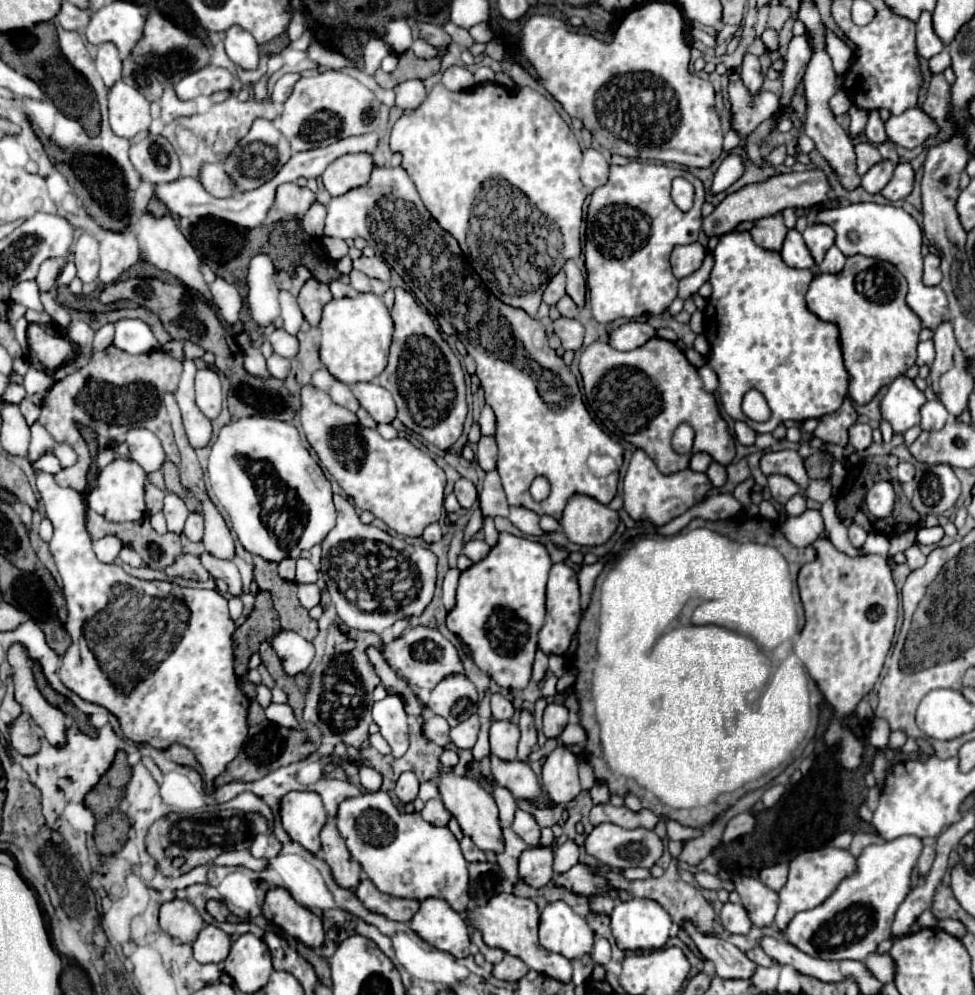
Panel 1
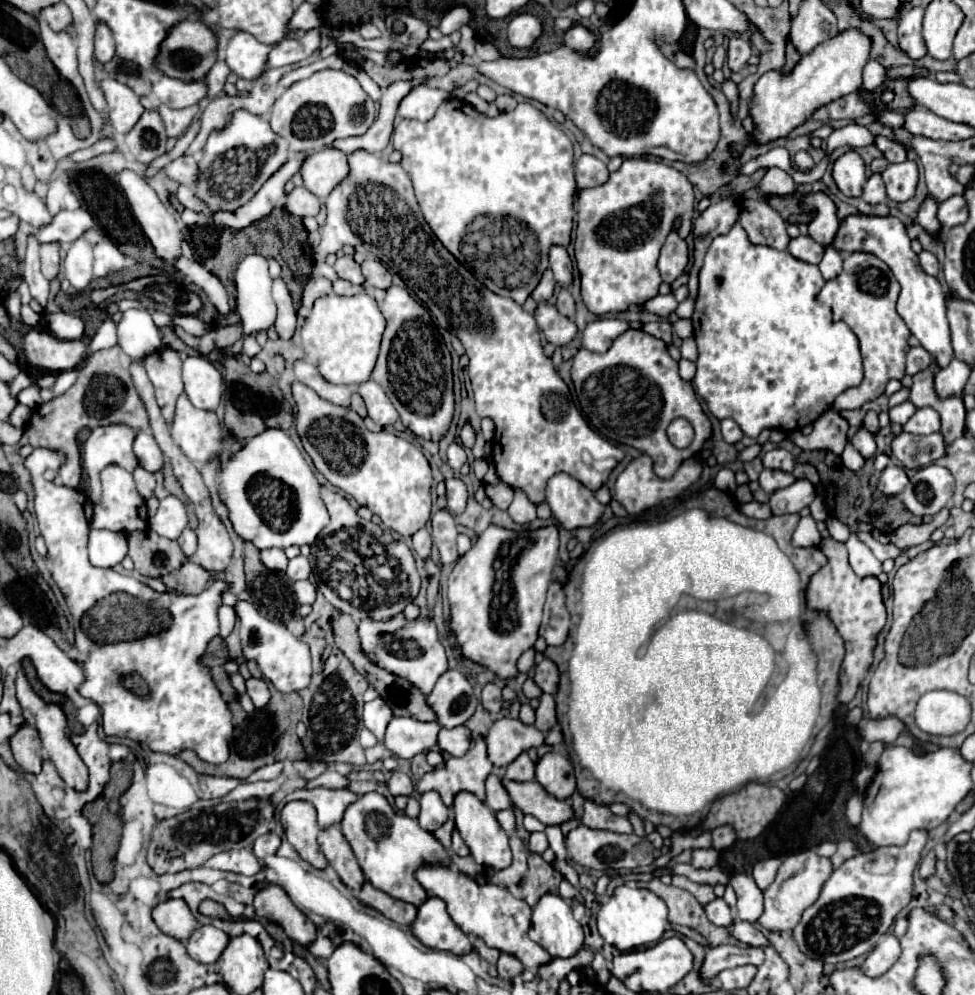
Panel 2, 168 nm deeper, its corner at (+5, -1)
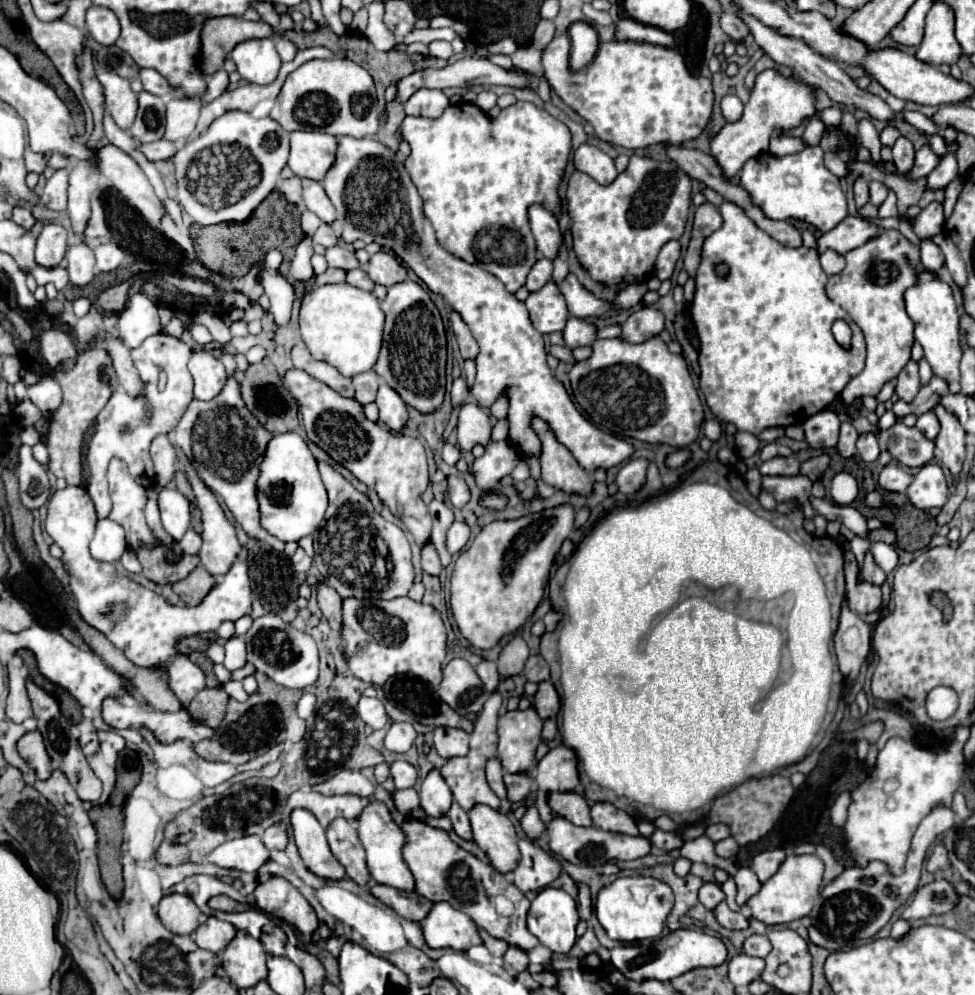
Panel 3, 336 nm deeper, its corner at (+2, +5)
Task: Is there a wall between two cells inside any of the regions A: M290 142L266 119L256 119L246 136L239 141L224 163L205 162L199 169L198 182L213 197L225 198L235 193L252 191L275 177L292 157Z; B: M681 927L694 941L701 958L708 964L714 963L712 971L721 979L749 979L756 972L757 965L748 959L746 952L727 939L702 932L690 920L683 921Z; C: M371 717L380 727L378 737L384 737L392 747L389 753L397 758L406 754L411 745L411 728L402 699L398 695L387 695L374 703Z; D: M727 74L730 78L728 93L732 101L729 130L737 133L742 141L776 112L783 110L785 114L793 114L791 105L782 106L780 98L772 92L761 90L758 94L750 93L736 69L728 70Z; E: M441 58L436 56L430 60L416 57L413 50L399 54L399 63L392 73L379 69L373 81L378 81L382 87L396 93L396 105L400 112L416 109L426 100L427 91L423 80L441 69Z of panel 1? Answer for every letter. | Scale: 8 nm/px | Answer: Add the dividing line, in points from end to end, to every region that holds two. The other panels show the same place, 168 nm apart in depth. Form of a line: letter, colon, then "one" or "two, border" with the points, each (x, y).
A: two, border (225, 165), (226, 174), (238, 190)
B: one
C: one
D: one
E: two, border (422, 80), (415, 77), (406, 79), (400, 82), (393, 91)

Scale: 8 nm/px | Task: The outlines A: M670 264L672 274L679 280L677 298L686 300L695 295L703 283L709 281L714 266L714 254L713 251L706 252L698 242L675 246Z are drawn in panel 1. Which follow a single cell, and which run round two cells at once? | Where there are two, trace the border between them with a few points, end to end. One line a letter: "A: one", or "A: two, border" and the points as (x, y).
A: two, border (706, 252), (699, 267), (688, 276), (684, 276), (679, 280)

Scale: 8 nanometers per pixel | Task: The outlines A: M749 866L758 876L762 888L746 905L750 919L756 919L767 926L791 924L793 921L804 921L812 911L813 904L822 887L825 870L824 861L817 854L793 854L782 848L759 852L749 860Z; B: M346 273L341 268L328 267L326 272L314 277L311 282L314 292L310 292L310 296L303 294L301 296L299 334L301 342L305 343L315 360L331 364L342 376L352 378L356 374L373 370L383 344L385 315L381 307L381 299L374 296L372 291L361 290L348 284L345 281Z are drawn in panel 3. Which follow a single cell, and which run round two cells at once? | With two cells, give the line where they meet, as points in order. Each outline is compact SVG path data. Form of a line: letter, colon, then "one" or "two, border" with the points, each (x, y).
A: two, border (788, 851), (775, 872), (762, 883)
B: two, border (345, 281), (329, 283), (314, 287)

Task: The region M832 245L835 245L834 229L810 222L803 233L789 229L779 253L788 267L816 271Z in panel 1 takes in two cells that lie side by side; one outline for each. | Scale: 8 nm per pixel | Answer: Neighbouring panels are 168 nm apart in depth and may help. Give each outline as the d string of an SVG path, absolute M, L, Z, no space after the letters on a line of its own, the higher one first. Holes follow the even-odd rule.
M808 223L806 230L801 233L810 252L814 258L815 266L820 266L824 256L832 245L835 245L835 231L830 226Z
M789 229L783 242L783 247L779 251L782 261L793 267L793 269L809 269L816 271L814 258L806 248L803 235L796 229Z

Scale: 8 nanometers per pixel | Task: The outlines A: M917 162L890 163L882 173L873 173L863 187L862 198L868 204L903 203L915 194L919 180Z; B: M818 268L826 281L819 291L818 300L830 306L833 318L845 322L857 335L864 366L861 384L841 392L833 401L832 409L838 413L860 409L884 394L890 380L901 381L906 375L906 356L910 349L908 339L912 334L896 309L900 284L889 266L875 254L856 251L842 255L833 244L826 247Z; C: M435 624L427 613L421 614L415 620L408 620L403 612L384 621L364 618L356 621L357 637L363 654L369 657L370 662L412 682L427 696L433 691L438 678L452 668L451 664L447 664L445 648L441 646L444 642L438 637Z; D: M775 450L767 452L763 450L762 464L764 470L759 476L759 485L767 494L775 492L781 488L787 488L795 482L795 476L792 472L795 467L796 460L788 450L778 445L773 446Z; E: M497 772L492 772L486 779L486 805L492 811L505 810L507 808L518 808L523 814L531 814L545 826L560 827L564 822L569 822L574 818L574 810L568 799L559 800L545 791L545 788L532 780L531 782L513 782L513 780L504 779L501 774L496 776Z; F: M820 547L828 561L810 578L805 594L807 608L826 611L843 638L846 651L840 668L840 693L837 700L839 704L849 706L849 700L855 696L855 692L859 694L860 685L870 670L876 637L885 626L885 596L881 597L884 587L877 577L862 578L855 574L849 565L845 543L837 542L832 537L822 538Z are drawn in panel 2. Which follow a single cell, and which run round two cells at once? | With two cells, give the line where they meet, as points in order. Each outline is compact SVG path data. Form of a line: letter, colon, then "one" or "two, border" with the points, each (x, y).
A: two, border (880, 173), (884, 187), (889, 201)
B: two, border (844, 255), (842, 269), (838, 276), (825, 280)
C: one
D: two, border (764, 469), (782, 469), (791, 473)
E: two, border (503, 778), (501, 783), (513, 807)
F: one

